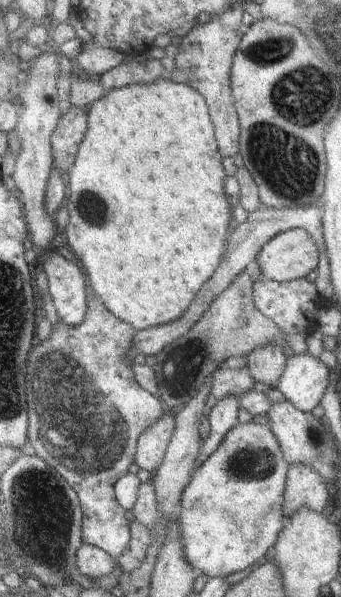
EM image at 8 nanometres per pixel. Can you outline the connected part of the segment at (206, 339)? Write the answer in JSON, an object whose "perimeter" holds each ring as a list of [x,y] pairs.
{"perimeter":[[[245,272],[240,275],[187,335],[180,337],[156,355],[153,369],[160,383],[159,396],[165,399],[164,403],[171,411],[179,412],[188,406],[188,403],[197,397],[207,379],[214,375],[229,357],[249,356],[256,349],[269,344],[286,346],[288,359],[296,355],[280,327],[256,307],[254,283],[252,274]]]}

